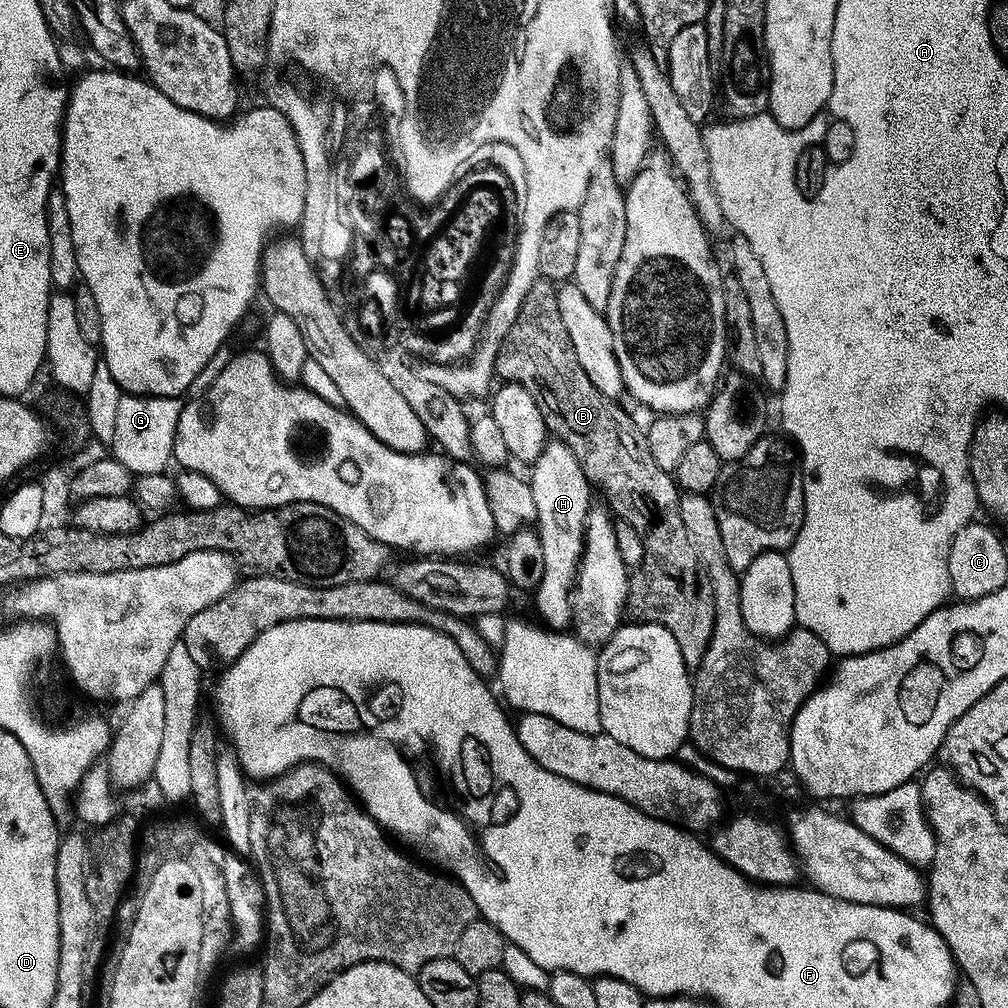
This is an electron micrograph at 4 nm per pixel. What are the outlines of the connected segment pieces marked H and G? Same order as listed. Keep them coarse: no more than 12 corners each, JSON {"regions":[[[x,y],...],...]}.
{"regions":[[[544,445],[531,472],[540,528],[536,612],[572,622],[590,483],[574,453]],[[121,395],[110,456],[133,477],[160,474],[185,401]]]}

